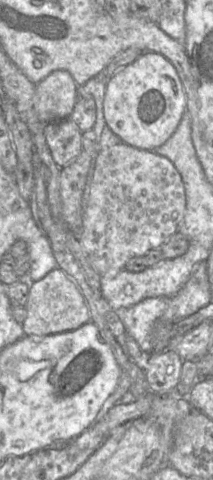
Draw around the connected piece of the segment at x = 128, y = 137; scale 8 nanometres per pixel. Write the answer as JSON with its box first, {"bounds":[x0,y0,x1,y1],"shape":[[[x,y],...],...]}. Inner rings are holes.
{"bounds":[103,52,187,151],"shape":[[[143,52],[107,80],[103,113],[107,126],[121,142],[152,151],[174,133],[187,110],[186,93],[173,64],[157,52]]]}

